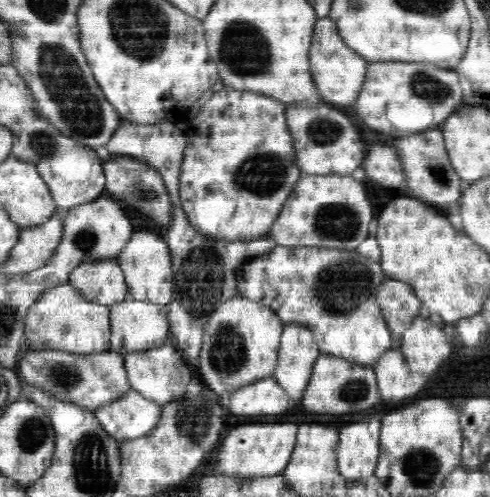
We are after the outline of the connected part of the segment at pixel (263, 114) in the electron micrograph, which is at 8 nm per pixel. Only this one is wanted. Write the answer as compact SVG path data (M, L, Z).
M224 86L205 102L195 117L184 120L187 143L181 164L180 199L189 223L198 232L216 240L254 240L266 235L281 214L302 175L286 122L286 106L271 96Z

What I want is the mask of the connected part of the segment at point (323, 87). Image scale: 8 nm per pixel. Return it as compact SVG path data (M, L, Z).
M328 16L317 18L309 48L309 71L318 89L319 98L325 103L346 107L357 102L365 82L370 62L354 52L337 31L337 24Z

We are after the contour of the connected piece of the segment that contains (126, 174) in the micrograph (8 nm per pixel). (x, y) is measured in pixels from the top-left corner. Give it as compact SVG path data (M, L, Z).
M126 155L110 156L103 160L105 171L105 193L121 201L126 208L134 208L157 226L170 226L172 200L166 188L161 172L153 169L148 163L138 161Z

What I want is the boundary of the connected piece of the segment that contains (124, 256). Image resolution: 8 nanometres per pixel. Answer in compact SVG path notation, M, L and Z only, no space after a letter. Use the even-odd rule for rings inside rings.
M157 229L136 231L118 254L116 261L121 265L129 288L129 298L153 304L169 305L173 291L173 268L168 244L160 237Z

